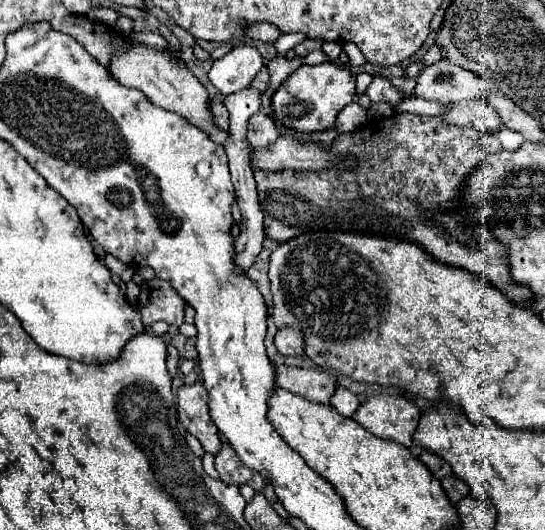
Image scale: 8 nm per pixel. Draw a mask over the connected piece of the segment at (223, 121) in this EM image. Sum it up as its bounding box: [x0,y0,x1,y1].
[209,101,229,131]

